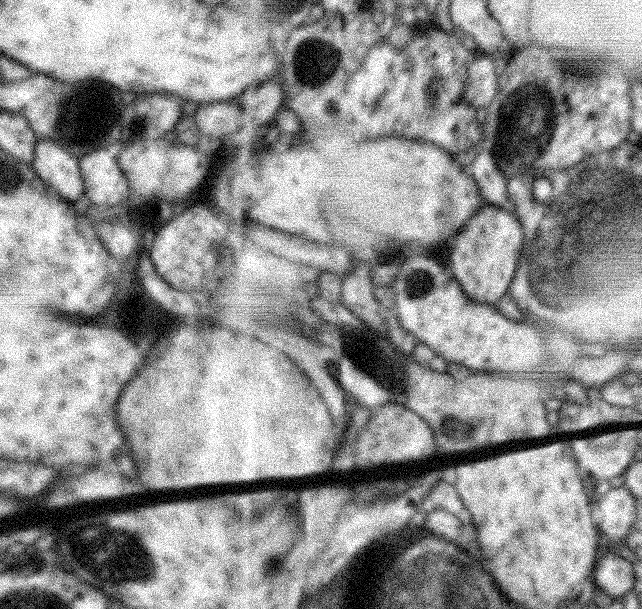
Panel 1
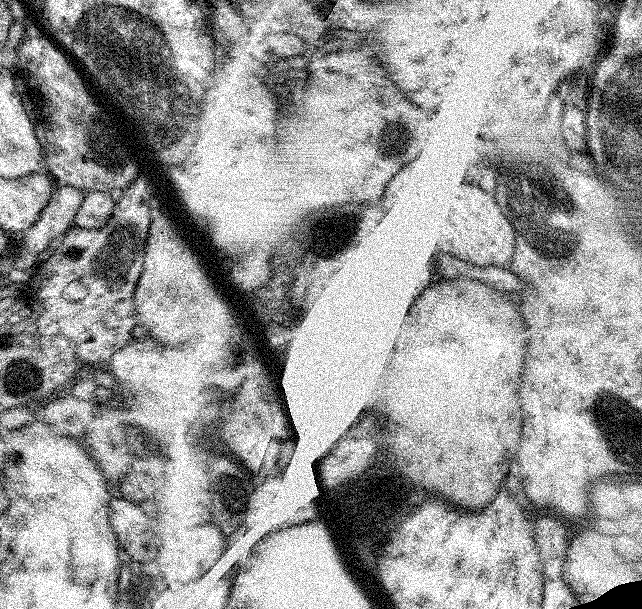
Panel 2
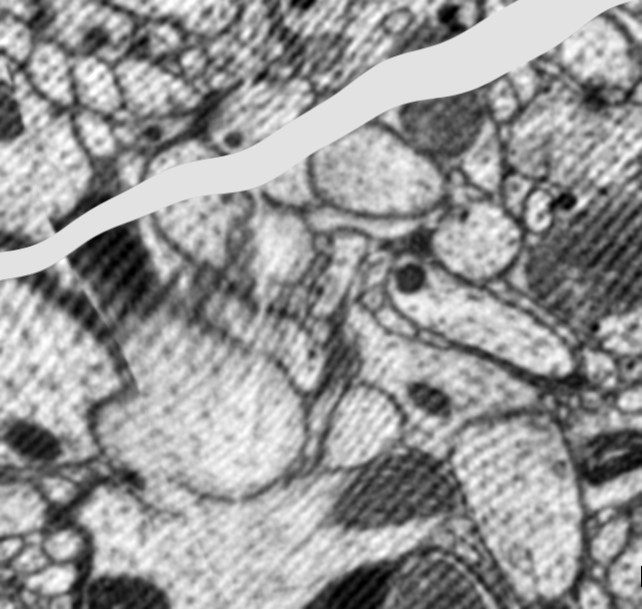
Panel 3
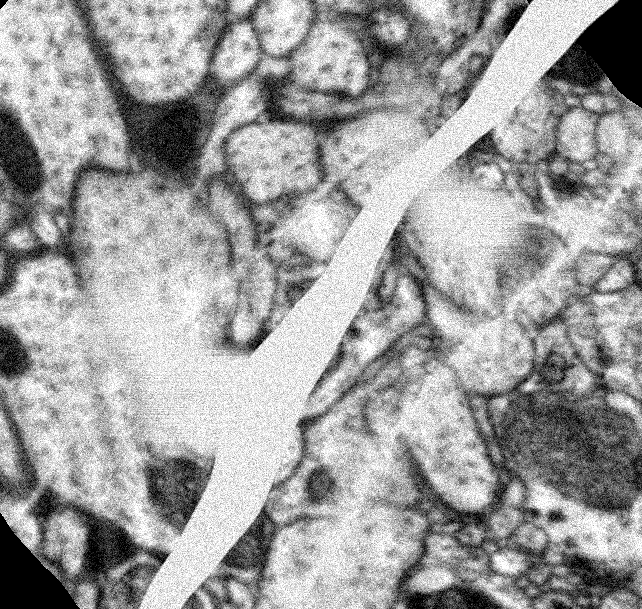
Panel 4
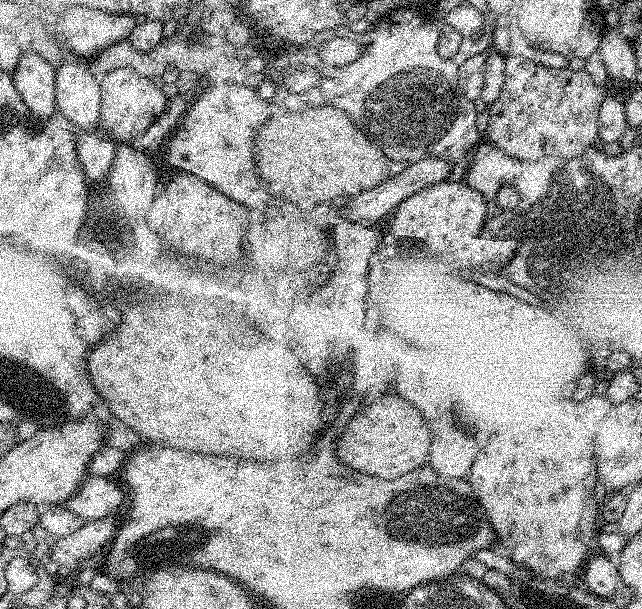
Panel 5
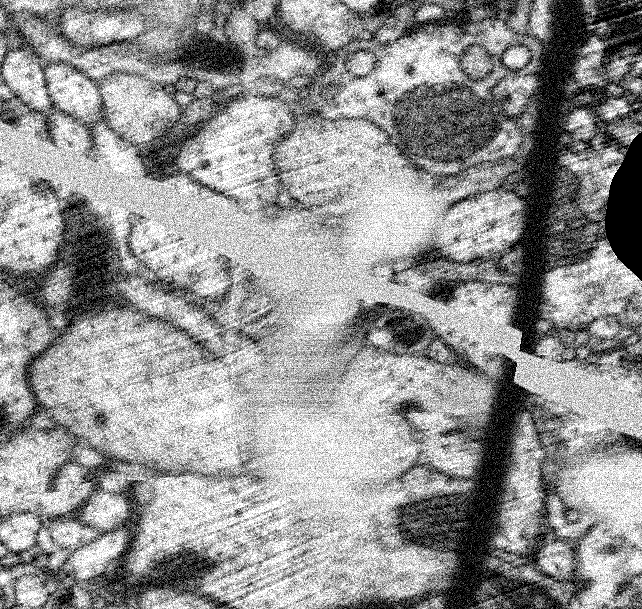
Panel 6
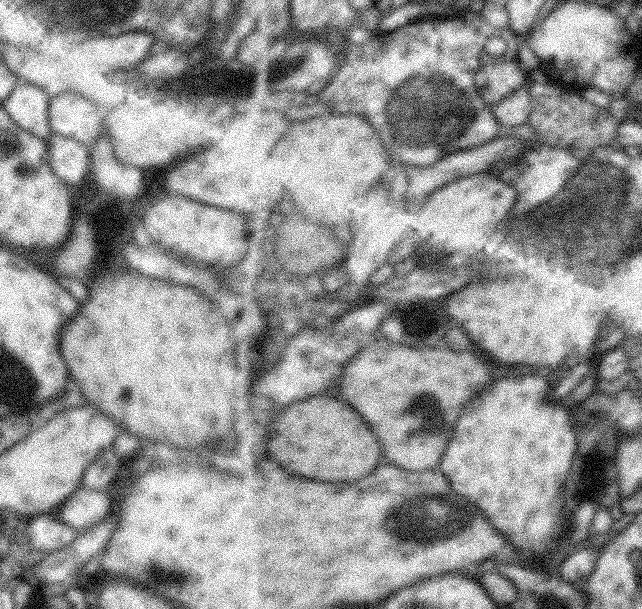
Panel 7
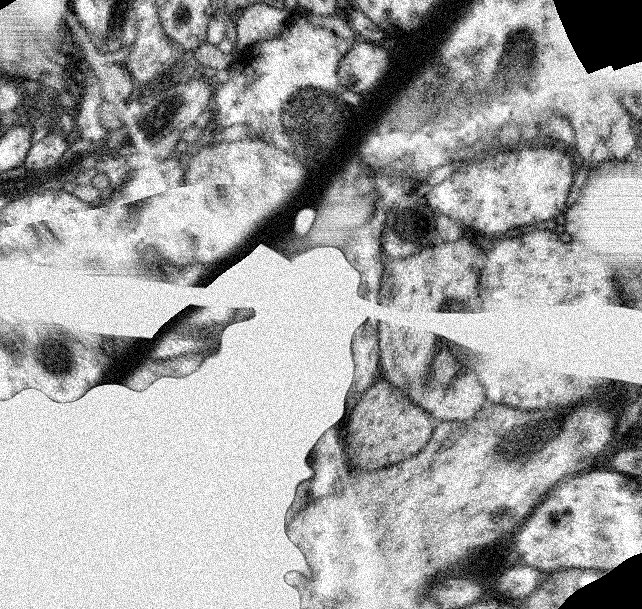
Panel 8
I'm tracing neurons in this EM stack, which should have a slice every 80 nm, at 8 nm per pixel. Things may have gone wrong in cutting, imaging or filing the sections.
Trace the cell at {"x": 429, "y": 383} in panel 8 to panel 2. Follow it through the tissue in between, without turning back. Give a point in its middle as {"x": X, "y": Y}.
{"x": 379, "y": 131}

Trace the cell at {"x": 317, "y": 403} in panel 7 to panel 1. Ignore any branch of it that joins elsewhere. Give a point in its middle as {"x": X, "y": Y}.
{"x": 401, "y": 448}

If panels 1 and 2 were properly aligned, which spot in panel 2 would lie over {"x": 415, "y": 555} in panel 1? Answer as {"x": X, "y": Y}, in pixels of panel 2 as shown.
{"x": 616, "y": 161}

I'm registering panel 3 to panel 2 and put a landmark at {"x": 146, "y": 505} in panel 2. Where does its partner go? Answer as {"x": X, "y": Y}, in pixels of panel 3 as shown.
{"x": 176, "y": 67}

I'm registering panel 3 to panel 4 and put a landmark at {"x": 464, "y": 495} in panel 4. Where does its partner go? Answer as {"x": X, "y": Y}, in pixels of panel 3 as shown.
{"x": 553, "y": 366}

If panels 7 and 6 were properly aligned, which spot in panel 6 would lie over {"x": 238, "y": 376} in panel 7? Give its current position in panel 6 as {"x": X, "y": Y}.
{"x": 227, "y": 410}

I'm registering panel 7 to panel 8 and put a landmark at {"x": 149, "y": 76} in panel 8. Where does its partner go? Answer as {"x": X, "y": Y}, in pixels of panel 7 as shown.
{"x": 303, "y": 18}

